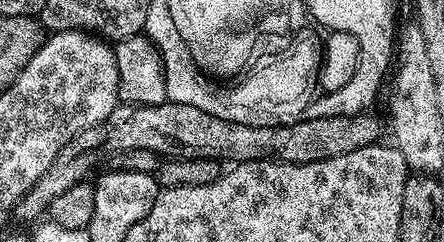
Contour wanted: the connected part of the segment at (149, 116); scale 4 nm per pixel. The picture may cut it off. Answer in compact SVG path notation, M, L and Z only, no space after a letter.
M130 102L120 103L118 108L109 114L97 126L89 126L89 130L81 130L81 134L74 136L65 146L61 146L61 154L53 158L49 167L41 174L41 178L35 180L35 185L26 192L21 201L21 209L27 216L35 215L42 217L47 208L69 186L77 186L84 183L85 178L99 163L106 161L114 152L125 150L153 150L160 158L174 158L188 160L189 158L209 158L220 162L242 162L245 160L280 160L283 164L304 164L305 162L317 162L325 158L337 158L341 154L353 154L353 150L361 150L370 144L380 143L382 132L385 128L379 125L379 120L372 114L360 114L357 116L334 116L325 118L318 116L312 120L300 118L292 124L277 124L269 126L243 125L241 122L229 122L225 118L217 118L217 114L207 114L204 110L197 110L197 106L185 106L184 104L133 104Z

